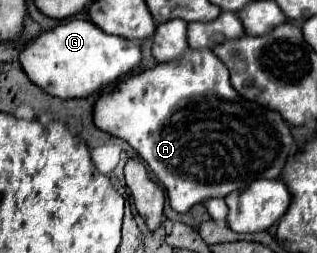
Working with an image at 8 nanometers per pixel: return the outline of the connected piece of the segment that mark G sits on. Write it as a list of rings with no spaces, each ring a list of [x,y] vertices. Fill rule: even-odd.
[[[73,18],[73,20],[61,22],[53,30],[45,30],[37,38],[29,40],[19,50],[19,62],[35,86],[39,86],[43,92],[47,92],[51,96],[65,100],[65,98],[85,98],[93,92],[99,92],[103,86],[117,82],[119,78],[123,78],[125,74],[129,74],[133,68],[139,66],[141,50],[137,44],[129,44],[129,40],[125,40],[121,36],[111,36],[111,34],[101,32],[101,28],[97,28],[89,20]]]

